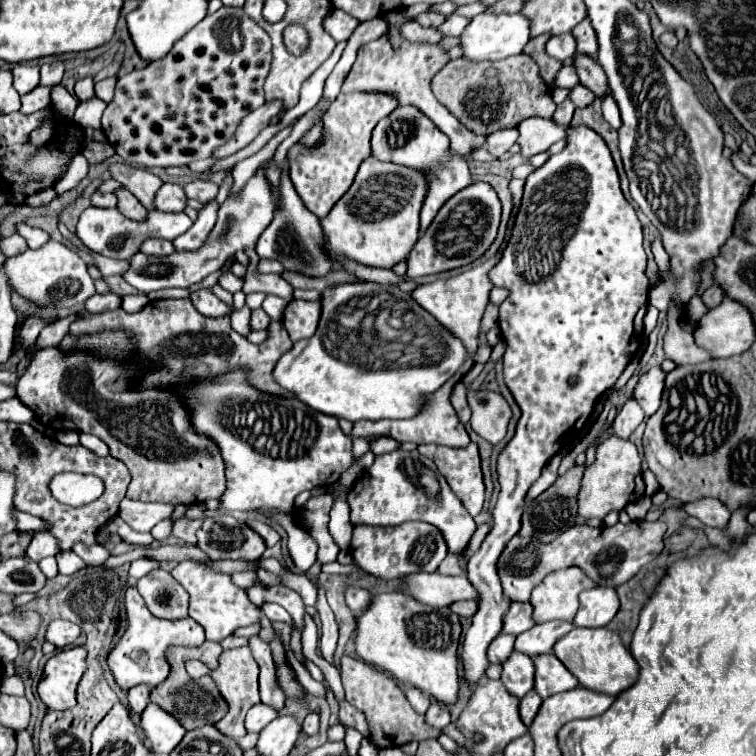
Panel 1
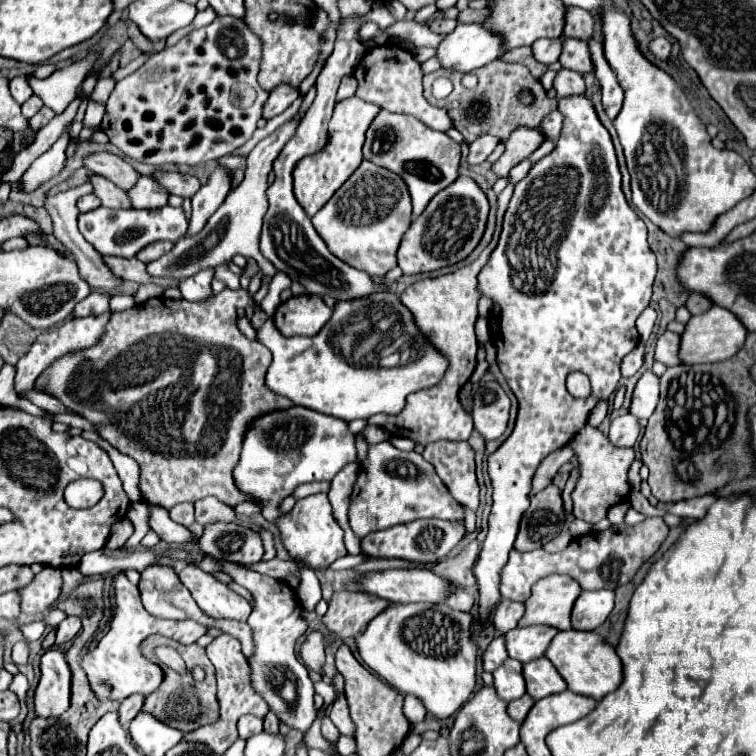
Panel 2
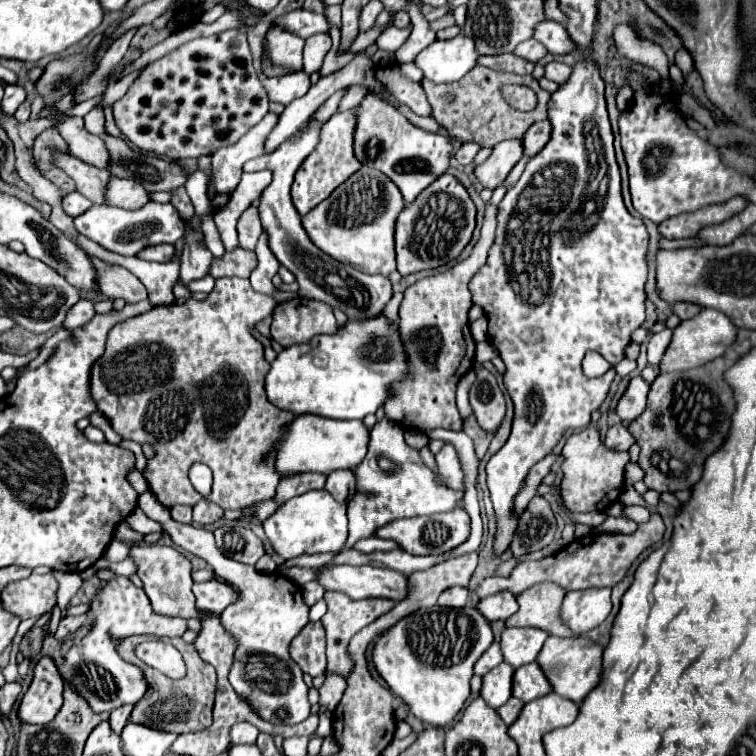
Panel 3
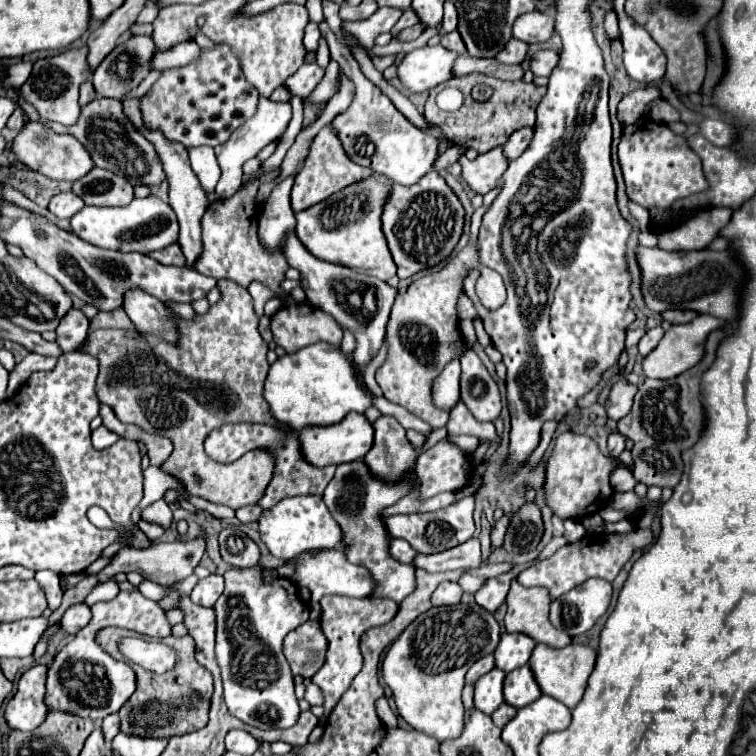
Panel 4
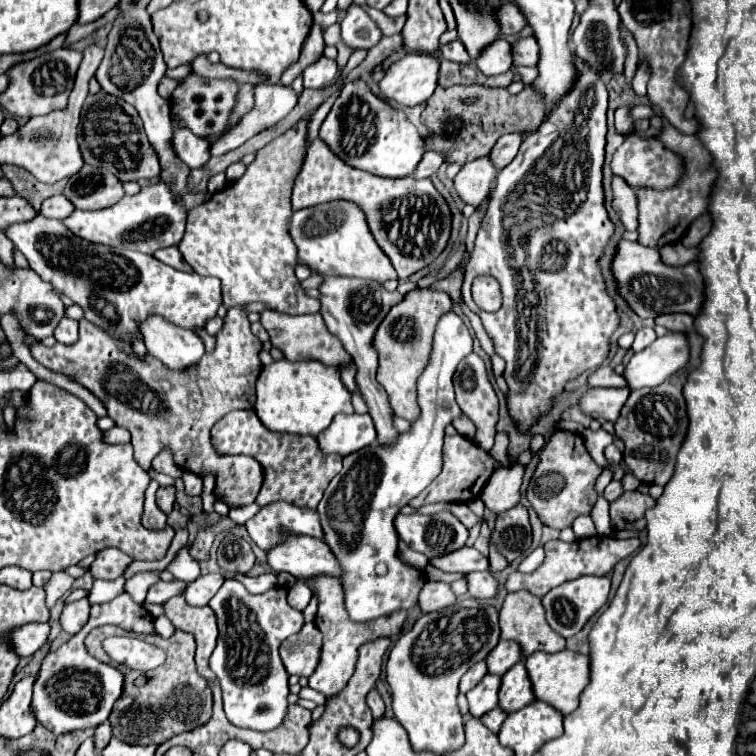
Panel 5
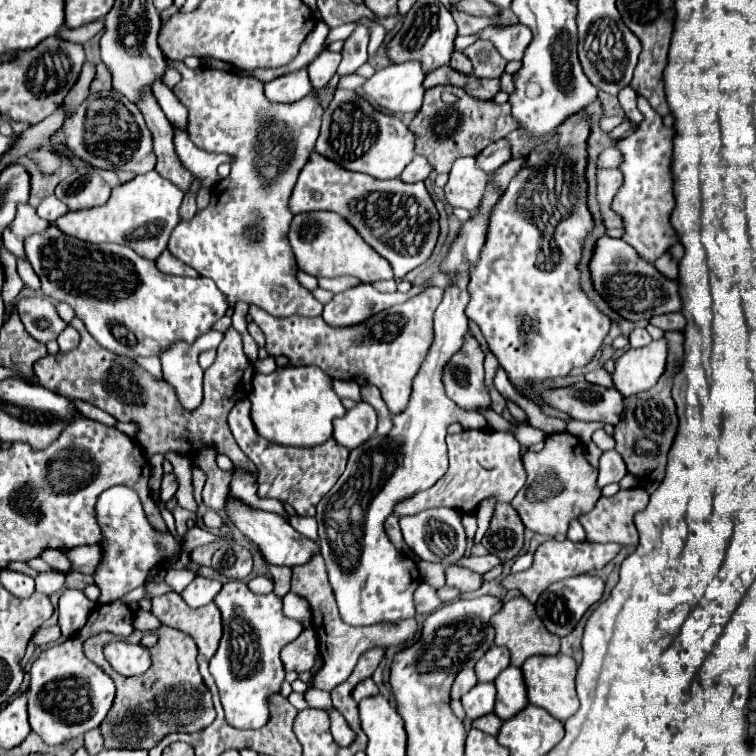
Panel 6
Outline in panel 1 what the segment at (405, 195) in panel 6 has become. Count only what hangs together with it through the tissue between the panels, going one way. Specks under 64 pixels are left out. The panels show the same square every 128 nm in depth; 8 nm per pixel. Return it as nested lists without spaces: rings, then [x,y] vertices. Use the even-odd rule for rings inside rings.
[[[338,94],[324,116],[324,142],[316,148],[302,148],[294,144],[288,152],[288,166],[292,184],[304,206],[324,218],[336,200],[350,188],[352,178],[364,158],[370,156],[370,134],[380,118],[388,116],[398,106],[396,98],[388,94]],[[486,182],[470,184],[462,192],[456,192],[452,200],[444,202],[444,206],[438,210],[428,230],[418,238],[418,242],[414,244],[414,248],[406,258],[408,264],[406,276],[420,278],[470,264],[472,260],[480,258],[486,252],[486,248],[494,242],[498,224],[500,224],[500,200],[494,188]]]

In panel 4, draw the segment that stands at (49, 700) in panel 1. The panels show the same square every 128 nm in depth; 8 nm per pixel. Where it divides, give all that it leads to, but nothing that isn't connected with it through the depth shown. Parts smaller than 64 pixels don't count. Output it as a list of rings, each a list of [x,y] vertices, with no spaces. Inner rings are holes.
[[[34,666],[22,674],[18,690],[4,710],[4,718],[12,730],[34,730],[44,722],[44,716],[48,714],[42,702],[44,680],[46,666]]]

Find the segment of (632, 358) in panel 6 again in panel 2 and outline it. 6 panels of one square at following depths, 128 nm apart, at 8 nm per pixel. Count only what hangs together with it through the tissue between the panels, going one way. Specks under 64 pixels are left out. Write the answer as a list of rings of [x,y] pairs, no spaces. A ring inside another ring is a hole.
[[[712,306],[704,314],[692,316],[688,320],[688,324],[680,336],[680,352],[678,352],[680,362],[692,366],[692,364],[710,364],[710,362],[726,360],[742,348],[746,334],[748,334],[748,330],[728,310],[724,310],[720,306]]]

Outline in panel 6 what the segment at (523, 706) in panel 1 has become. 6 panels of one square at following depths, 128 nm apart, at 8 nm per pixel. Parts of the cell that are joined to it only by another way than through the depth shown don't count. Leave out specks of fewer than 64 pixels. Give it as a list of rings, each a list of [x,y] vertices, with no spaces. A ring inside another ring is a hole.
[[[486,714],[486,716],[476,718],[476,720],[472,722],[472,728],[482,730],[484,734],[490,734],[490,736],[496,736],[498,730],[500,730],[500,726],[502,726],[502,722],[498,720],[496,714]]]

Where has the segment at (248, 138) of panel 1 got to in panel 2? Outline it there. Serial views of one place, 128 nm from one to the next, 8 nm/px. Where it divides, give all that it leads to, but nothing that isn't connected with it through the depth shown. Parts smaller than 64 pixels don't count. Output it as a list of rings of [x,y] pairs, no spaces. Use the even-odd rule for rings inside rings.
[[[280,84],[280,88],[274,88],[270,92],[268,104],[264,106],[264,118],[274,118],[280,112],[284,112],[296,98],[300,96],[300,88],[292,84]]]

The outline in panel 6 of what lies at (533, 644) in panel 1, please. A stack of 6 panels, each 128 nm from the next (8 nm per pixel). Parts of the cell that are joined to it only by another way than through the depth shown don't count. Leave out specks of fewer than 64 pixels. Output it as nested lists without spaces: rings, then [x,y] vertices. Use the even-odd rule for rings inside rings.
[[[492,646],[474,666],[478,682],[494,682],[494,678],[510,666],[510,656],[506,648],[496,648]]]

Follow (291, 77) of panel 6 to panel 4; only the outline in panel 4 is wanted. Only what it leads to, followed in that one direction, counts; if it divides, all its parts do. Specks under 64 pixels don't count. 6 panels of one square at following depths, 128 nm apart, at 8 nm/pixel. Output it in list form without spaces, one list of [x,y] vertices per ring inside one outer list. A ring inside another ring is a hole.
[[[260,96],[256,114],[250,120],[246,120],[240,128],[236,128],[232,132],[232,136],[228,138],[228,142],[218,144],[214,148],[216,150],[216,158],[218,158],[218,164],[222,168],[222,176],[220,176],[220,182],[216,186],[218,198],[228,198],[228,196],[232,196],[242,186],[242,164],[246,160],[254,158],[266,144],[270,144],[272,140],[276,140],[278,136],[282,136],[284,130],[288,128],[290,118],[292,118],[292,108],[290,108],[288,102],[274,102],[270,98]]]

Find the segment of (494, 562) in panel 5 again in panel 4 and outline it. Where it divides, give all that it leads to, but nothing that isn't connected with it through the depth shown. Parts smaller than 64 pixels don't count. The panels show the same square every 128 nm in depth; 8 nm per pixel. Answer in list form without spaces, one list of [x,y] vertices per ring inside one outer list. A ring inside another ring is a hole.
[[[502,516],[502,518],[494,524],[492,534],[490,534],[490,538],[492,538],[492,550],[498,550],[498,548],[502,546],[502,538],[504,538],[504,532],[506,532],[506,526],[508,526],[508,520],[510,520],[510,516]]]

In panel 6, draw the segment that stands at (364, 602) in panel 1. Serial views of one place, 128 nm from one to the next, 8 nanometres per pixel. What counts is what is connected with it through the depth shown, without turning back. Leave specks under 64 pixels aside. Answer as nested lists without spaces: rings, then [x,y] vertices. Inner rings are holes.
[[[314,554],[306,564],[292,568],[292,588],[290,592],[302,596],[308,600],[310,608],[312,608],[312,628],[318,634],[318,642],[320,642],[320,656],[322,656],[322,670],[318,672],[318,676],[314,678],[314,688],[320,690],[332,690],[338,684],[342,684],[350,672],[354,670],[360,654],[364,654],[366,650],[372,648],[390,648],[390,646],[402,646],[406,642],[410,642],[416,636],[416,620],[408,618],[402,620],[400,624],[376,624],[372,628],[352,628],[348,624],[344,624],[340,620],[338,608],[336,608],[336,600],[326,576],[326,568],[324,568],[324,560],[318,554]]]

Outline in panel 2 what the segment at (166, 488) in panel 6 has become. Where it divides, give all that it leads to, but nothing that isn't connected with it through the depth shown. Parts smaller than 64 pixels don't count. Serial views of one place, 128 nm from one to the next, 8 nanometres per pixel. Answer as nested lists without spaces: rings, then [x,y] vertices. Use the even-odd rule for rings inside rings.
[[[128,518],[120,520],[120,524],[116,524],[116,528],[112,530],[112,536],[108,538],[106,546],[108,548],[120,548],[132,536],[132,532],[134,532],[134,524]]]

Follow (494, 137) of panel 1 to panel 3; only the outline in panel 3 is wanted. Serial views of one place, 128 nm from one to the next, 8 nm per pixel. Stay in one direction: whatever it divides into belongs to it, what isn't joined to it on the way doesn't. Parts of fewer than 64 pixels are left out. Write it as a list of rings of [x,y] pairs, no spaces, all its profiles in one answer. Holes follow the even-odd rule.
[[[474,142],[462,144],[462,146],[454,152],[454,160],[456,160],[458,164],[466,166],[466,164],[470,164],[470,162],[472,162],[472,158],[476,156],[476,152],[478,152],[478,150],[480,150],[480,146],[478,146],[478,144],[474,144]]]

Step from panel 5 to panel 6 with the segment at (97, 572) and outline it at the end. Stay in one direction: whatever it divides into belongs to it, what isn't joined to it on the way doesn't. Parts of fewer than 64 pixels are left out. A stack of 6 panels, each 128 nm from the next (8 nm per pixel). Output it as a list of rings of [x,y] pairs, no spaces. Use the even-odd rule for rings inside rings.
[[[98,544],[76,546],[76,548],[70,548],[70,550],[64,550],[62,554],[70,560],[72,570],[78,570],[82,574],[92,574],[96,564],[100,562],[100,546]]]

